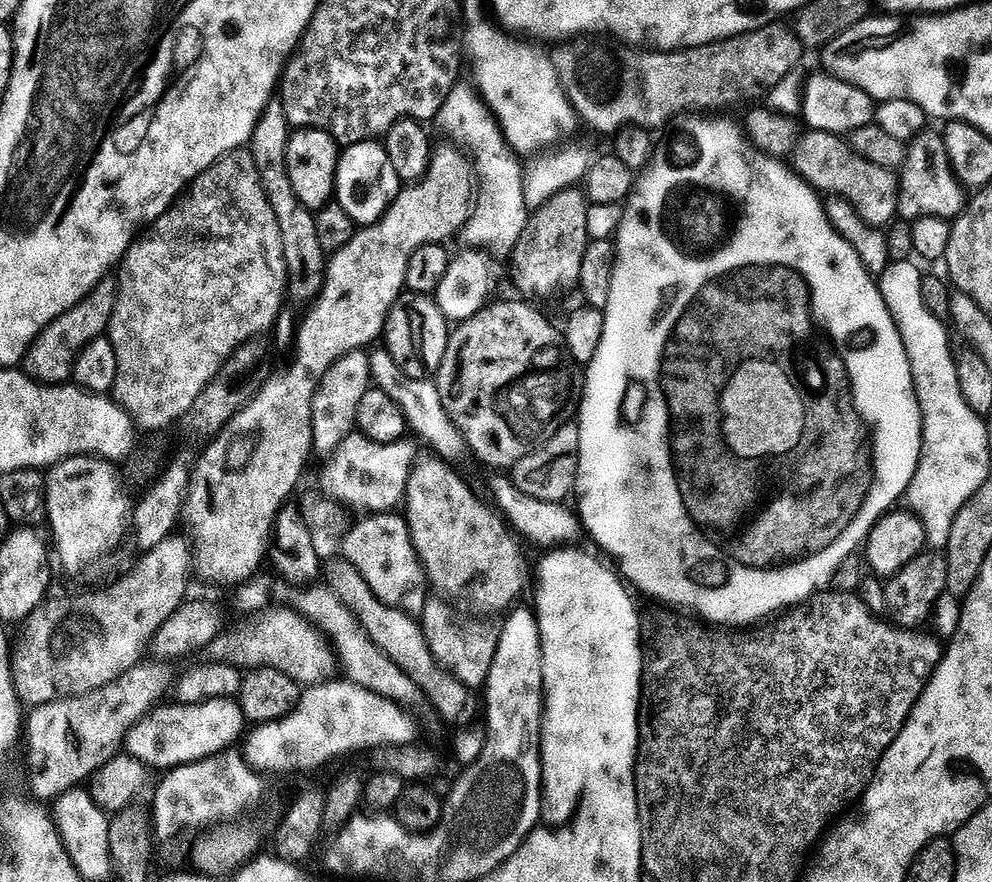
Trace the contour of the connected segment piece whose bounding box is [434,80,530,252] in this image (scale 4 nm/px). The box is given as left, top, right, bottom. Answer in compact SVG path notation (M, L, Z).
M459 81L452 88L434 121L453 147L476 155L476 195L472 215L461 231L460 238L470 248L503 246L506 252L510 252L521 237L530 215L530 210L525 205L524 166L519 162L519 155L509 146L488 103L471 83L468 85L465 82Z

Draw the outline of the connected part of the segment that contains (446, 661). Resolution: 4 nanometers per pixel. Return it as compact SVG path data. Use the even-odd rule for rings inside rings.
M429 598L425 602L425 612L418 620L420 629L424 632L426 642L434 654L434 658L451 676L457 676L470 690L483 689L488 682L488 675L494 666L494 654L498 654L501 625L492 620L463 620L444 600Z

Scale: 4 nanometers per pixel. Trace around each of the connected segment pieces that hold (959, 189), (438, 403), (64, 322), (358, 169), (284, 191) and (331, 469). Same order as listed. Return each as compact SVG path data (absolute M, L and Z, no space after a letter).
M926 130L921 136L911 141L902 165L900 178L900 197L898 198L897 217L902 221L915 222L924 217L942 219L951 222L966 207L965 185L956 175L944 150L944 138L939 131Z
M380 346L376 350L376 353L373 351L368 357L373 385L381 388L386 394L390 394L390 398L394 398L394 402L398 402L398 406L402 406L404 417L408 419L409 429L422 436L436 451L433 453L445 462L457 462L456 460L466 456L464 435L458 431L456 423L449 416L445 397L440 397L439 390L432 385L433 381L410 378L404 373L402 366L398 366L398 362L394 362L387 347Z
M105 278L93 288L82 302L78 302L66 314L62 314L53 324L46 325L40 330L28 352L24 355L22 368L33 380L45 386L60 386L72 380L72 371L76 365L78 354L92 340L105 335L108 324L116 309L116 293L118 284L115 279Z
M377 141L349 145L342 153L336 172L336 202L359 227L379 223L402 191L402 183L389 162L385 147Z
M273 102L260 116L250 141L250 151L256 163L256 169L260 171L260 181L266 190L268 201L278 218L278 228L282 230L282 250L288 267L288 296L291 299L312 302L324 289L326 254L322 250L322 242L318 242L313 209L302 206L302 202L294 194L294 186L290 186L290 176L286 166L289 135L290 125L284 105Z
M359 434L347 436L327 457L328 465L320 476L321 486L329 492L329 497L343 505L369 508L367 511L372 514L387 513L390 508L388 500L405 499L408 479L418 460L416 448L410 440L405 438L397 444L379 444Z

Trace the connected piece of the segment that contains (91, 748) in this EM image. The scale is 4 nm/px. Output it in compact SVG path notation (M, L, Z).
M141 662L135 668L119 676L104 688L93 692L85 692L83 696L72 696L56 700L52 704L44 704L40 708L32 708L26 720L26 744L28 740L28 756L32 759L32 788L37 797L44 802L55 801L61 793L83 785L108 760L121 751L128 739L128 732L133 726L147 716L153 708L161 703L164 695L169 695L174 684L174 675L167 663Z

